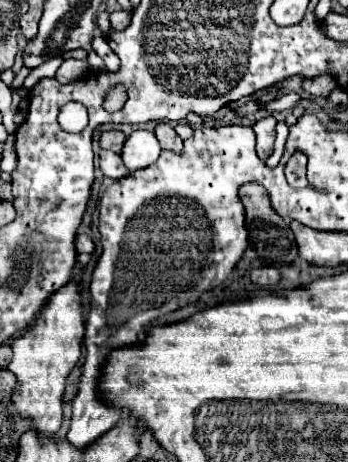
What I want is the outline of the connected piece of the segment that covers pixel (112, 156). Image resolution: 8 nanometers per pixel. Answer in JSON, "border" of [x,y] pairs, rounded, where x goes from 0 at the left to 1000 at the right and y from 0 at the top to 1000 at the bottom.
{"border":[[[290,327],[284,331],[284,361],[296,370],[302,383],[319,383],[319,387],[353,387],[371,379],[371,366],[359,361],[348,335],[325,331],[325,327]]]}

